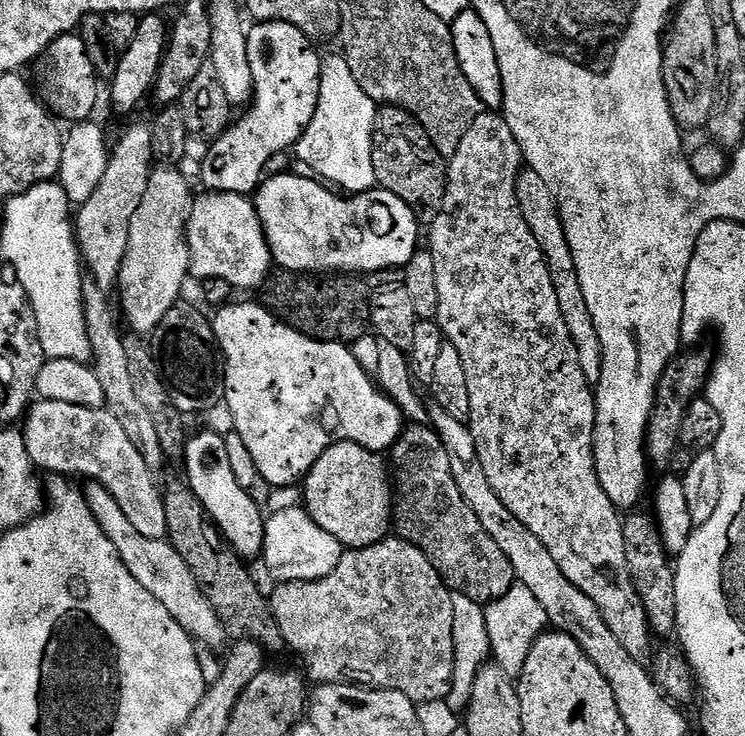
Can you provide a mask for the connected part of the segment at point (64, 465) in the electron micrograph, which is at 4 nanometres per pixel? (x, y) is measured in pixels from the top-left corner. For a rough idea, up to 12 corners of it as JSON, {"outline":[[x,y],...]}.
{"outline":[[37,399],[37,469],[105,486],[138,534],[167,537],[157,475],[107,408]]}

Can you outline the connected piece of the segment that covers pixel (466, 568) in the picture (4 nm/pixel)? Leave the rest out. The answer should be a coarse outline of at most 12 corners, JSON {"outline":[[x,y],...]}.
{"outline":[[436,429],[390,450],[395,531],[453,593],[518,583],[462,498]]}

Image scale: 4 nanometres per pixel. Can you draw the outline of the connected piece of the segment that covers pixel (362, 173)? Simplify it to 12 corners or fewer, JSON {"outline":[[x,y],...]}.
{"outline":[[343,55],[320,61],[294,155],[345,193],[375,189],[378,104]]}

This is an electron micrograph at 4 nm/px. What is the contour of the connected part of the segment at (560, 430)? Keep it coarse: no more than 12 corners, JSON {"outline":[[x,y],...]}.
{"outline":[[488,110],[427,247],[482,470],[643,657],[596,394]]}

